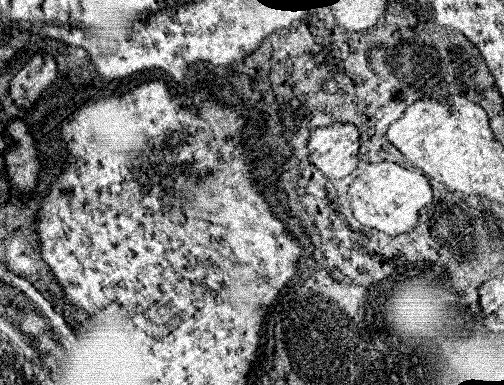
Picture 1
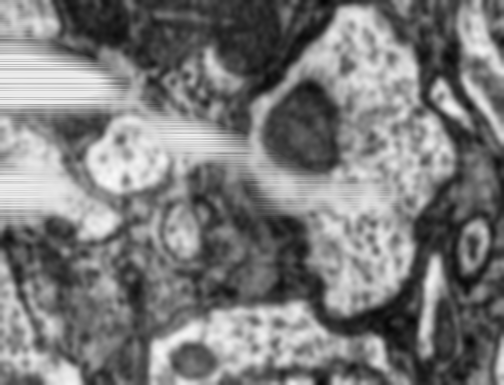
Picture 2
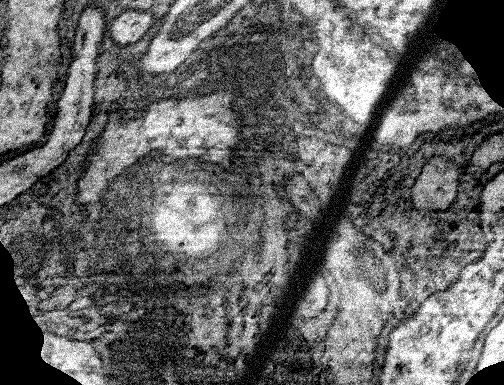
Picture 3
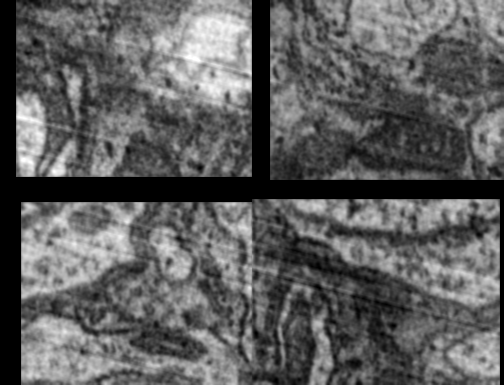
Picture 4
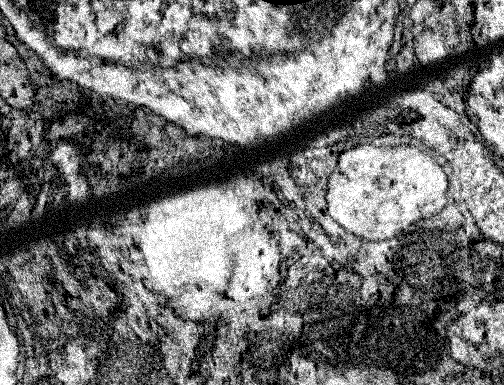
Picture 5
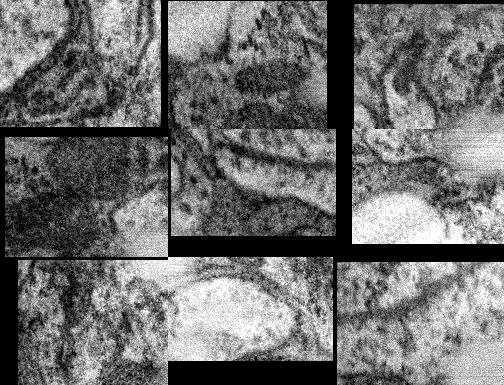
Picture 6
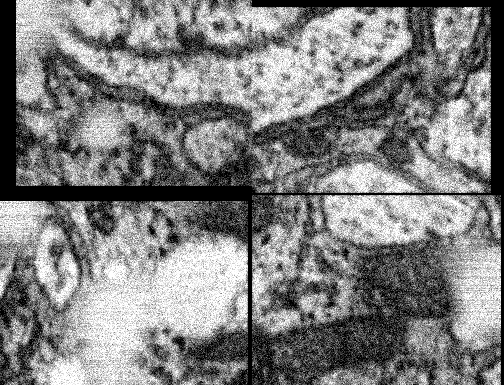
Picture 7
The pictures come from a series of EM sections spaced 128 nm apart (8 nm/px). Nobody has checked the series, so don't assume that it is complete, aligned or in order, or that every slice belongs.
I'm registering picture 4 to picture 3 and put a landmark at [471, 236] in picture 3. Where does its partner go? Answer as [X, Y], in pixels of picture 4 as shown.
[225, 252]

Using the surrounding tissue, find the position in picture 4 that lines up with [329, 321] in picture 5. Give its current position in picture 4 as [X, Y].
[364, 134]

